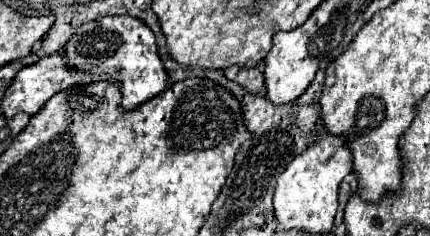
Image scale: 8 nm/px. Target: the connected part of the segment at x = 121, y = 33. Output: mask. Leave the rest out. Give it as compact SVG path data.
M104 16L94 22L80 26L64 46L68 64L92 72L98 80L120 80L122 82L122 108L136 108L138 104L160 94L168 86L168 72L158 54L154 32L134 16Z

